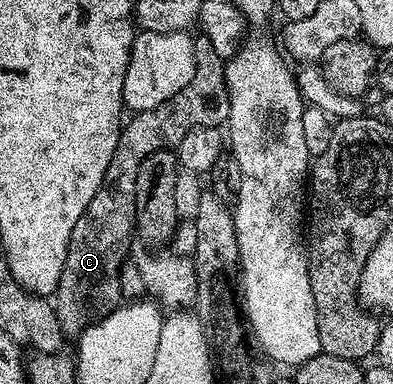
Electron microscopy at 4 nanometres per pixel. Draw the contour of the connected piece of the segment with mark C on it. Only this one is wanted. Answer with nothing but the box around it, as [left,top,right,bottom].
[55,35,229,335]

